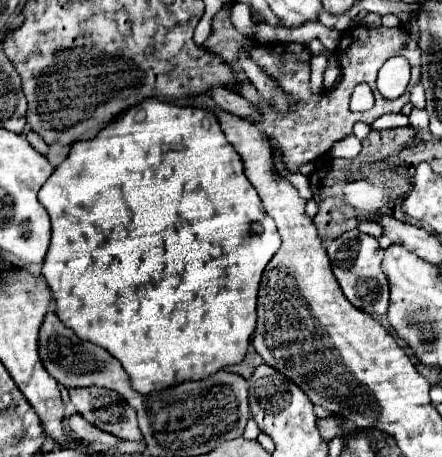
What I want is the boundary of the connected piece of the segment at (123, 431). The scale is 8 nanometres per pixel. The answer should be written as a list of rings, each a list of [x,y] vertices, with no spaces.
[[[103,387],[69,389],[69,403],[89,423],[107,433],[113,433],[119,439],[129,441],[143,439],[137,427],[135,411],[129,409],[129,405],[115,391]]]

